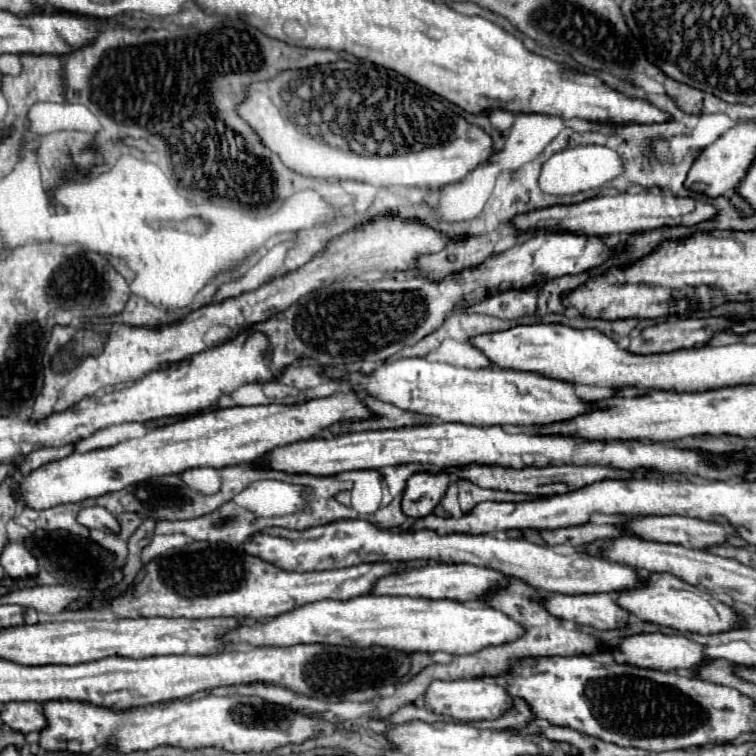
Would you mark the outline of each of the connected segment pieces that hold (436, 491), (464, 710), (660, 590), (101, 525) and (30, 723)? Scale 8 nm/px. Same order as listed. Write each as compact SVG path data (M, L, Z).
M415 471L407 479L407 489L403 493L403 513L413 519L433 513L433 509L447 493L449 479L451 475L447 475L445 471Z
M480 677L477 679L459 679L459 681L433 681L427 689L427 705L437 713L449 715L459 721L483 721L483 719L499 719L507 711L513 709L513 697L505 687L496 682L496 677Z
M649 575L647 583L635 591L623 591L617 595L617 603L627 609L629 613L651 621L655 625L665 625L673 627L681 633L701 633L701 635L711 635L711 633L723 633L731 629L739 629L745 625L745 619L727 603L715 599L707 591L701 591L695 585L689 585L681 579L675 579L673 575Z
M87 507L79 511L77 521L89 529L99 529L111 535L119 533L119 521L115 515L111 515L109 511L105 511L103 507Z
M11 701L5 705L5 711L1 711L1 719L5 725L9 725L15 731L31 733L41 731L45 727L45 715L43 705L35 701Z

